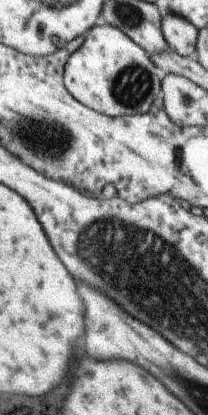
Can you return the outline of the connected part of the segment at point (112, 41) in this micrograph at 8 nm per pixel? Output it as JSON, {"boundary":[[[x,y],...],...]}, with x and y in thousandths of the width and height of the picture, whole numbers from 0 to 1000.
{"boundary":[[[534,58],[457,60],[409,82],[409,101],[380,120],[361,120],[313,157],[303,198],[322,219],[389,251],[495,270],[529,282],[601,277],[697,275],[740,248],[740,241],[779,222],[774,195],[793,176],[755,164],[721,135],[644,96],[630,96],[572,67]]]}

